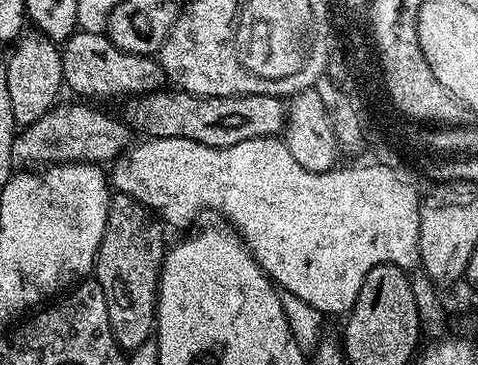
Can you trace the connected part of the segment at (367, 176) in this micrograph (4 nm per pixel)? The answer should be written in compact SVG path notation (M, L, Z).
M273 136L271 138L255 138L254 140L242 140L242 144L234 144L233 146L227 146L226 148L218 148L217 146L207 146L206 144L198 144L194 140L186 140L185 138L148 138L147 140L140 140L144 142L137 141L135 144L128 146L124 153L111 163L110 166L110 186L115 193L118 194L129 194L132 198L139 200L143 206L148 207L149 210L155 212L169 227L172 226L188 226L196 217L199 216L203 210L213 210L216 214L221 214L223 221L231 225L232 229L240 235L240 239L248 245L248 250L256 257L256 262L265 272L268 273L269 278L272 279L273 283L281 291L298 296L298 300L306 300L306 304L310 304L310 308L314 308L320 314L325 316L331 316L331 314L341 314L341 316L347 315L352 309L352 304L354 301L354 296L362 288L362 280L366 280L368 275L373 268L376 266L398 266L401 270L408 272L411 271L411 266L414 267L420 261L420 245L418 244L418 232L420 231L420 204L422 201L421 195L418 193L416 195L416 190L408 182L403 182L394 171L391 170L391 165L388 164L373 164L374 166L344 166L341 165L339 168L333 168L326 171L325 174L319 174L318 172L310 172L306 168L302 168L302 164L298 164L298 160L294 160L294 156L290 156L290 148L288 147L287 141L281 140L279 137Z

